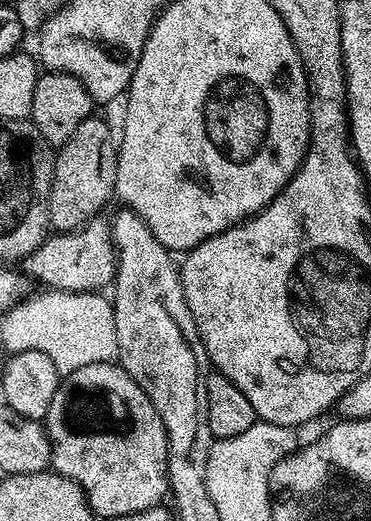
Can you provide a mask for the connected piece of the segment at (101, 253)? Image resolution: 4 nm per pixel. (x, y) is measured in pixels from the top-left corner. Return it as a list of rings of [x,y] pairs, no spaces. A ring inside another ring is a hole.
[[[100,215],[93,220],[85,222],[80,229],[73,229],[70,233],[52,232],[50,236],[42,241],[28,257],[21,262],[22,272],[32,282],[46,287],[48,290],[62,289],[64,293],[93,293],[103,291],[114,282],[115,279],[115,242],[111,239],[111,221],[106,216]]]

